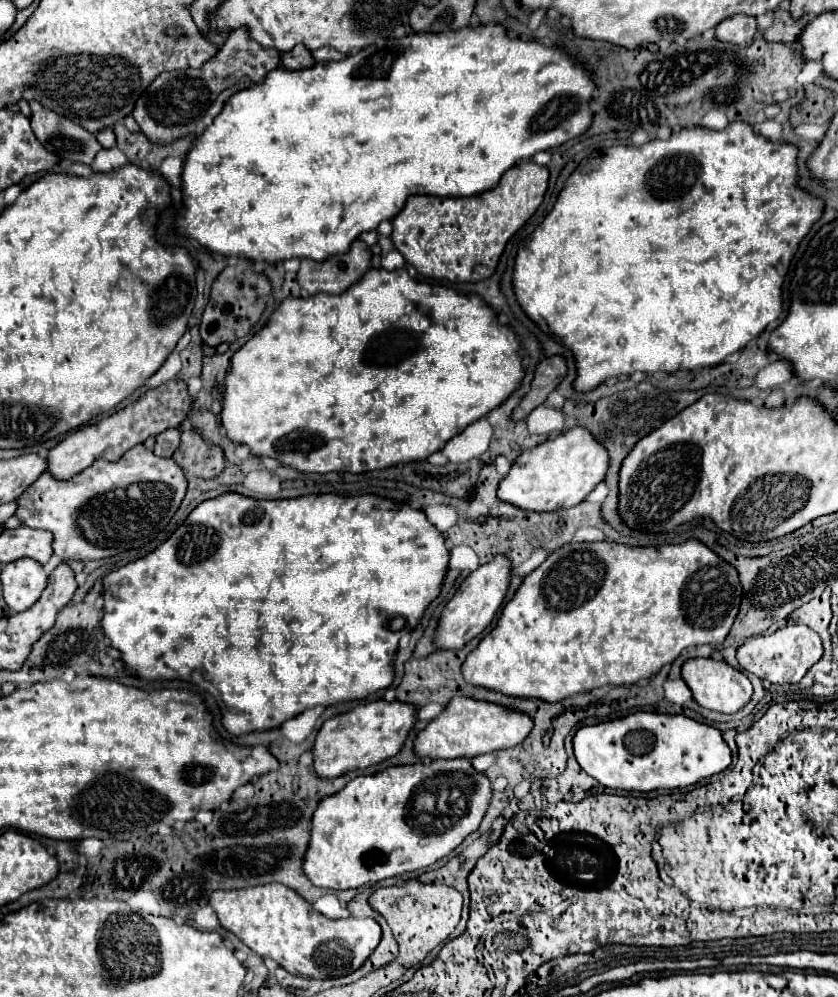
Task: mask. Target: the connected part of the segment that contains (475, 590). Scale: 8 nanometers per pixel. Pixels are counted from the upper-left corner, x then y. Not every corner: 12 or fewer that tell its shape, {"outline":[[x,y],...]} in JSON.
{"outline":[[511,561],[479,565],[443,607],[433,645],[461,649],[497,615]]}

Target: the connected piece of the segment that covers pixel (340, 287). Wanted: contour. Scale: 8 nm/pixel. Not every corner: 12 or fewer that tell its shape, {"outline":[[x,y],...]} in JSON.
{"outline":[[355,239],[345,255],[301,259],[299,285],[343,293],[369,269],[371,251]]}

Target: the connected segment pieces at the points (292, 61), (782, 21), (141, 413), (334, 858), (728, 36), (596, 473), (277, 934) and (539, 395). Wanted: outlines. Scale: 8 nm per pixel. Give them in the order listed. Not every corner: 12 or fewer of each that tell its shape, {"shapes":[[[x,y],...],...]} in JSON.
{"shapes":[[[295,45],[283,53],[285,69],[309,69],[315,65],[311,51]],[[777,9],[765,41],[795,43],[807,17],[793,19]],[[171,379],[131,405],[67,433],[47,473],[67,481],[97,459],[115,461],[191,409]],[[467,759],[389,767],[321,799],[301,869],[355,889],[477,831]],[[733,15],[715,27],[723,43],[749,47],[757,21]],[[573,427],[523,451],[497,499],[523,511],[579,505],[607,453]],[[283,885],[215,891],[219,925],[297,977],[359,969],[375,919],[327,919]],[[543,359],[511,419],[525,419],[567,375],[565,359]]]}

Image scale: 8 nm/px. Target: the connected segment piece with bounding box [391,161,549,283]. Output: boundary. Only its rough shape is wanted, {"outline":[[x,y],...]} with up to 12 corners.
{"outline":[[549,171],[473,197],[411,195],[391,241],[425,277],[481,281],[537,211]]}

